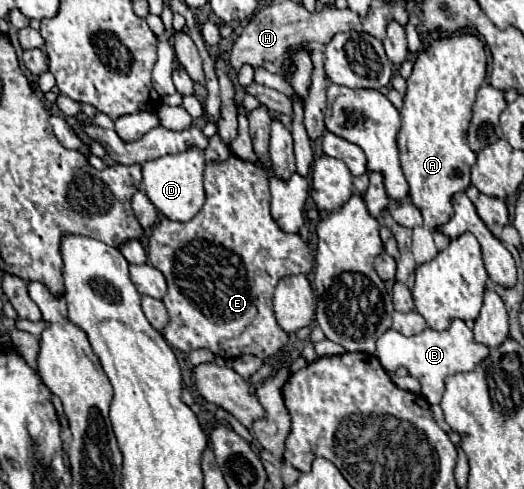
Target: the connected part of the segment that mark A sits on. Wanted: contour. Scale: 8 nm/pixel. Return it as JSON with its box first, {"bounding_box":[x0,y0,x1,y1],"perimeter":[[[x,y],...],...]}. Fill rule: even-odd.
{"bounding_box":[397,35,487,233],"perimeter":[[[455,35],[437,39],[417,55],[411,77],[407,79],[405,103],[401,107],[401,129],[397,147],[401,167],[409,183],[409,199],[423,215],[423,227],[435,233],[453,215],[451,199],[471,185],[469,169],[475,153],[467,143],[471,107],[477,89],[485,81],[487,57],[483,43],[475,35]]]}

